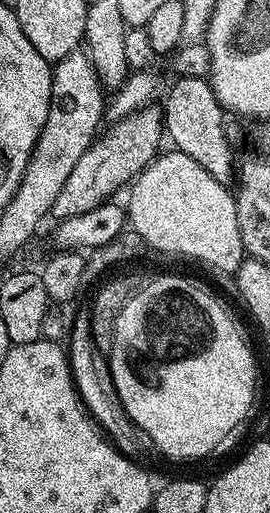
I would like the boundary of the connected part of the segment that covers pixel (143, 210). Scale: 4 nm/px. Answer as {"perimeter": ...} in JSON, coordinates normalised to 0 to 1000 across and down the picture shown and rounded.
{"perimeter":[[[648,290],[626,298],[589,298],[478,365],[478,439],[559,489],[678,495],[863,536],[904,507],[870,380],[837,372],[841,357],[785,351],[711,304],[681,304],[681,296]]]}

